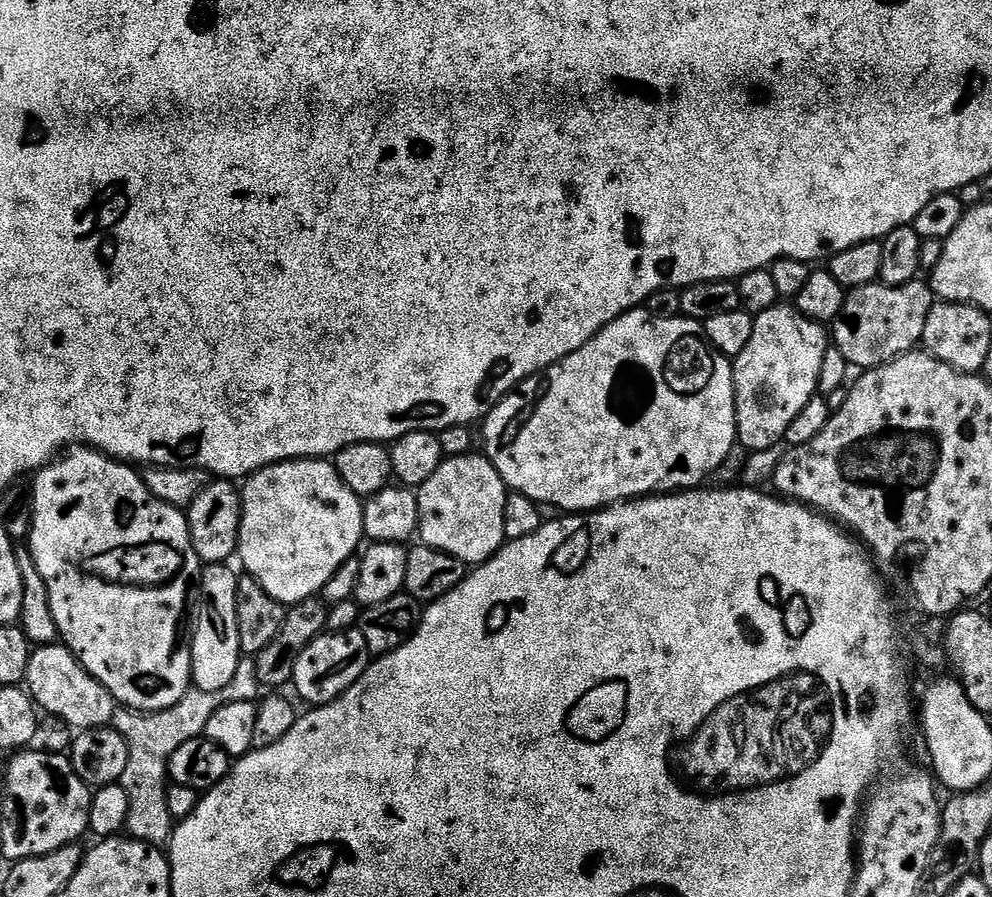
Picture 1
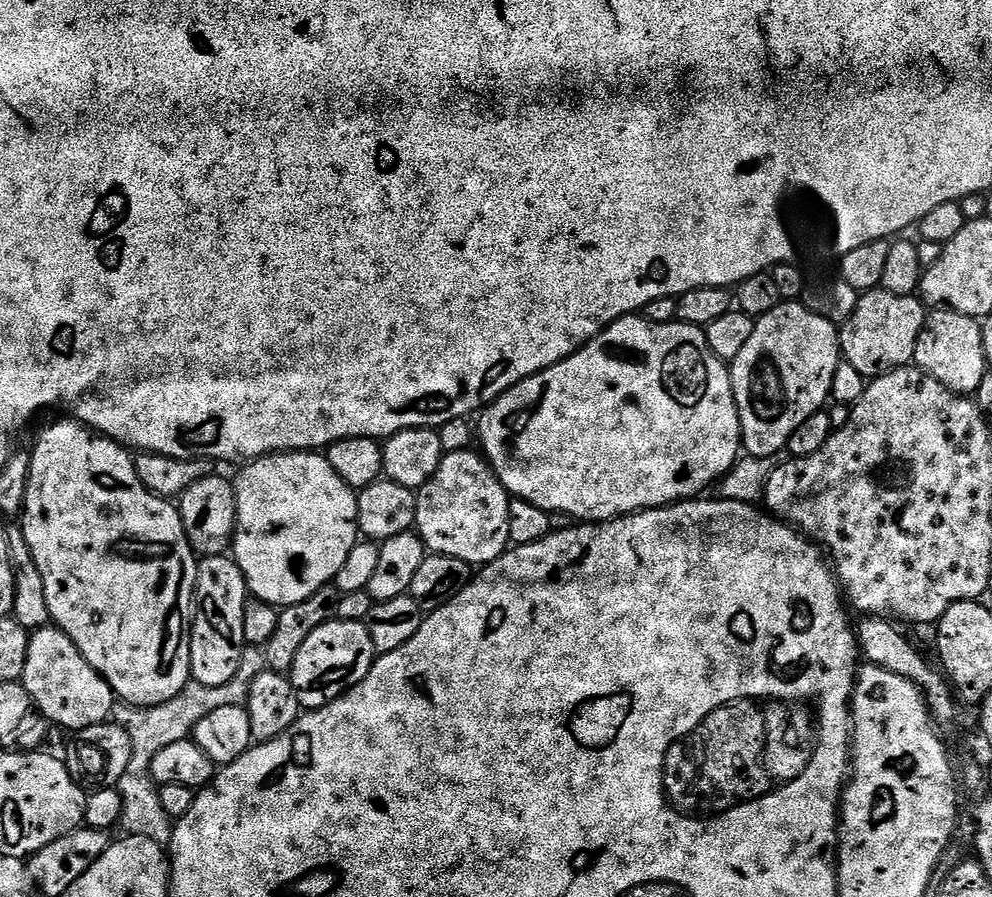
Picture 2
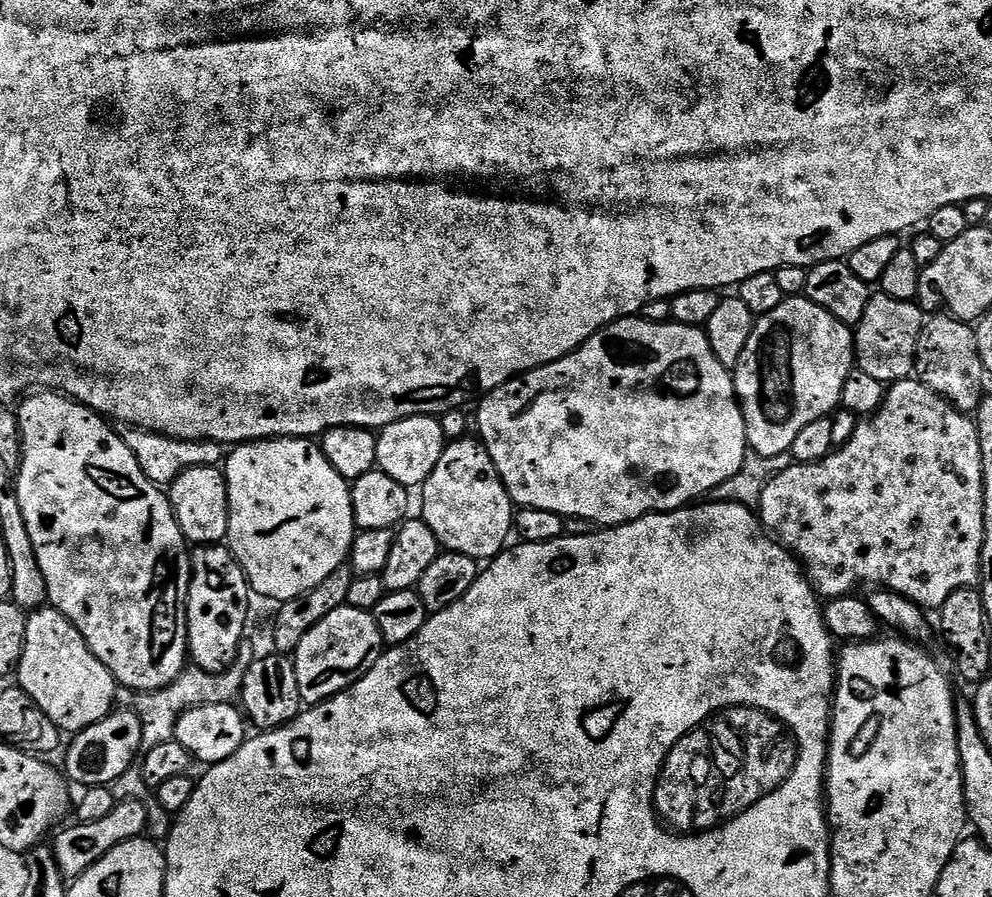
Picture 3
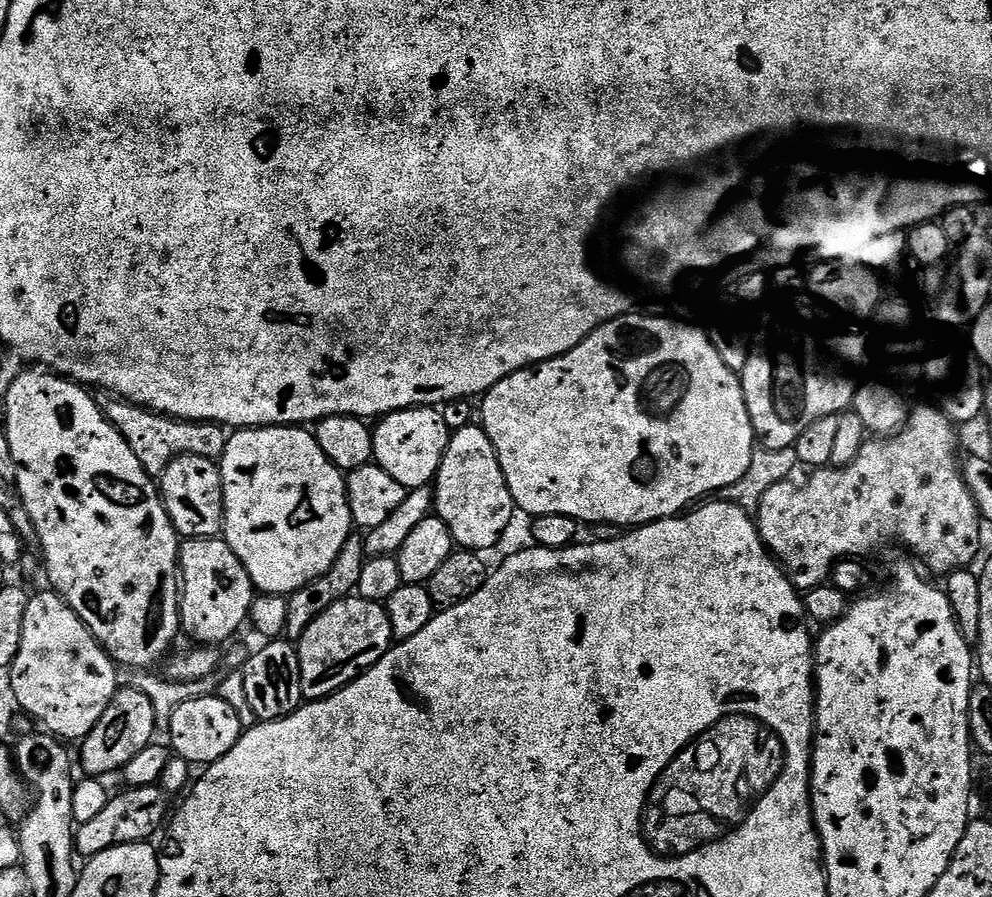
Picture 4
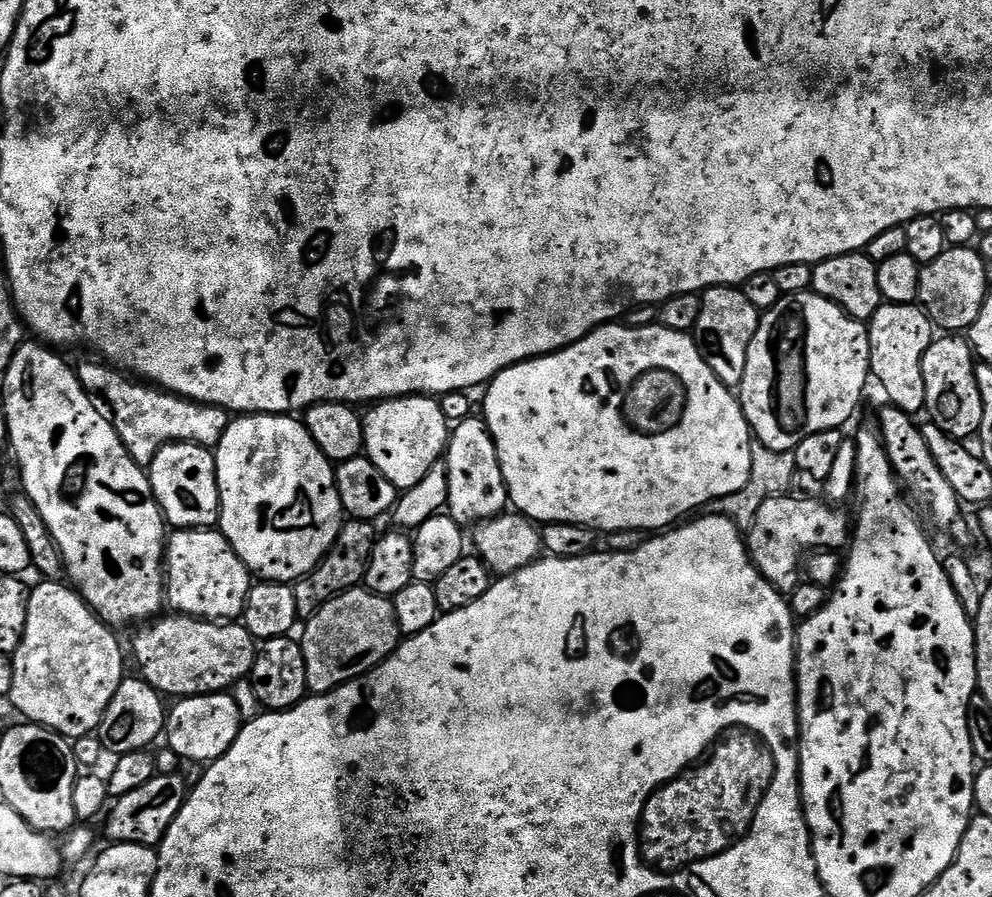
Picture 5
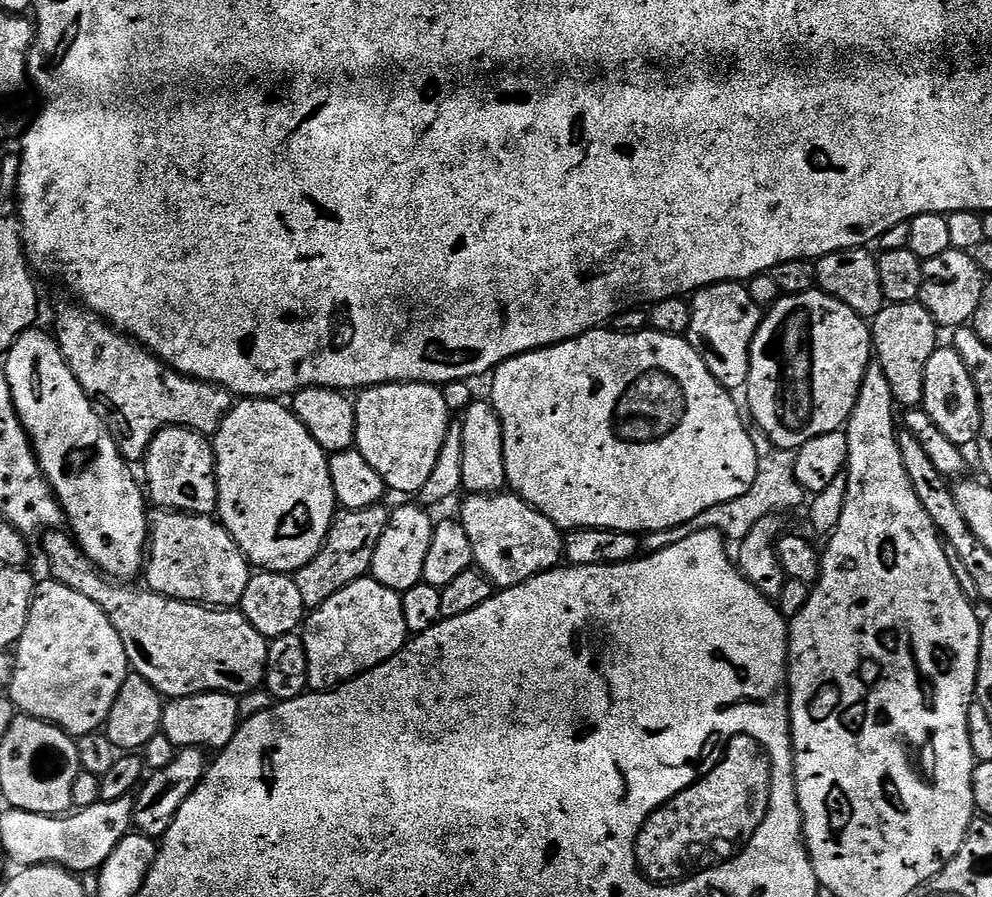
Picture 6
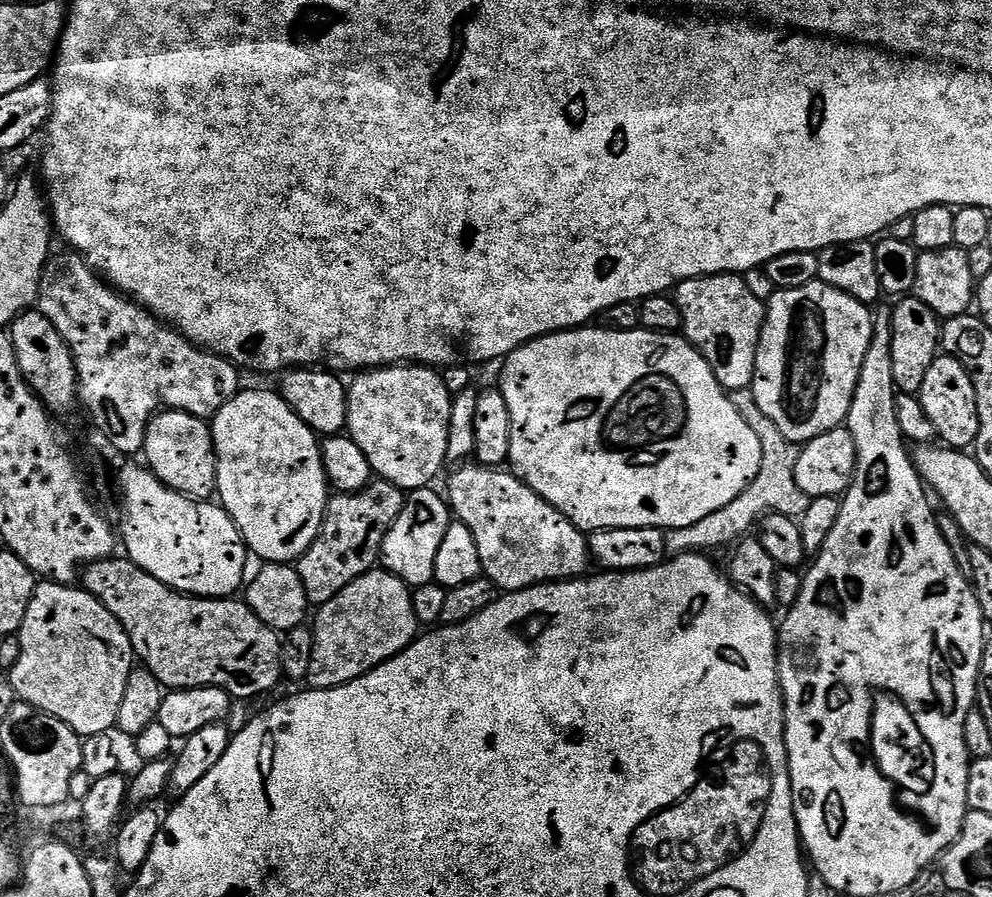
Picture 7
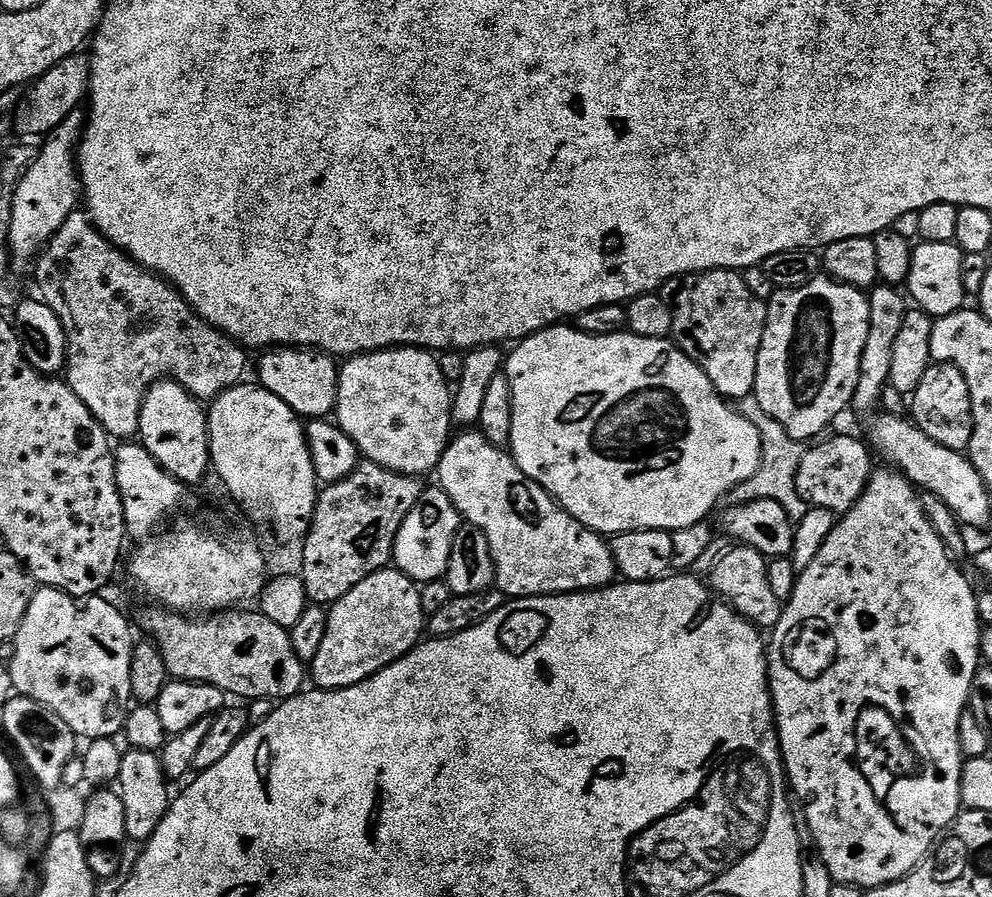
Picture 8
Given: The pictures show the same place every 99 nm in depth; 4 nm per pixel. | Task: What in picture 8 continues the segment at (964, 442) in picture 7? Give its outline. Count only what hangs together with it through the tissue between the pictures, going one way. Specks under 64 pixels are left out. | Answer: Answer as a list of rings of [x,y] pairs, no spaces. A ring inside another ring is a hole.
[[[933,363],[910,396],[910,416],[931,440],[955,452],[964,452],[972,437],[972,407],[966,378],[953,364]]]

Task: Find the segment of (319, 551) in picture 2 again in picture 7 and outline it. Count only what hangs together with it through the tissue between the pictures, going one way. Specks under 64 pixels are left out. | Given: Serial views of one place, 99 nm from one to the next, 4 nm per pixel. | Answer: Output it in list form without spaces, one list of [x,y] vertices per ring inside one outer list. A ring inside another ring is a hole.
[[[252,388],[249,392],[248,389],[241,390],[234,398],[230,398],[230,402],[226,402],[226,406],[222,406],[222,410],[218,410],[218,414],[212,417],[210,427],[212,429],[212,441],[216,447],[216,490],[218,493],[218,503],[221,508],[226,509],[230,514],[230,518],[234,518],[234,522],[244,539],[244,547],[248,549],[255,559],[257,556],[260,562],[291,565],[299,560],[304,555],[305,550],[318,538],[320,527],[324,521],[324,511],[330,499],[328,475],[324,472],[324,463],[320,457],[321,441],[316,433],[313,432],[310,426],[306,426],[306,422],[302,422],[302,418],[298,418],[298,414],[280,396],[279,391],[263,392],[260,388]]]

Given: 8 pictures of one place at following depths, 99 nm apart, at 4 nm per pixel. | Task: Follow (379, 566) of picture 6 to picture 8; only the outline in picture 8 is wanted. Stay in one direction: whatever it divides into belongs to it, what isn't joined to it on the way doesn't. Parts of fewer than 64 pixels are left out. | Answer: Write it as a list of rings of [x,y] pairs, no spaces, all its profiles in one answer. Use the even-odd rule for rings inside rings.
[[[438,486],[425,487],[414,510],[406,514],[406,522],[402,522],[402,530],[398,530],[398,538],[394,542],[392,551],[394,567],[420,586],[445,579],[450,566],[454,538],[460,527],[462,527],[462,517],[454,502]]]

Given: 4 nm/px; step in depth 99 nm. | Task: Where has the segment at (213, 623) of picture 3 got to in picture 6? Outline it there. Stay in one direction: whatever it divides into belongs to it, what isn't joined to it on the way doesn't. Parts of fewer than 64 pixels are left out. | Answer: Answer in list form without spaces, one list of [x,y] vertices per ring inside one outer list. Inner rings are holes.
[[[160,510],[150,520],[150,543],[146,548],[147,587],[175,600],[236,608],[250,577],[250,565],[234,538],[212,516]]]

